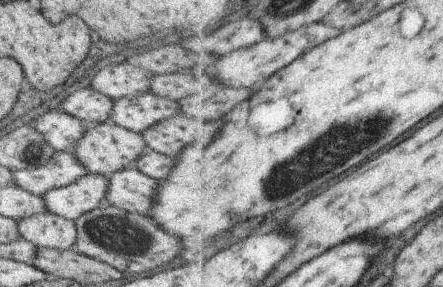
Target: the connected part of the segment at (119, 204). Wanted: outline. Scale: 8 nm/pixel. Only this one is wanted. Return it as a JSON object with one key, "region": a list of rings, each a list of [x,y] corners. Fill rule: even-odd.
{"region":[[[133,167],[114,172],[109,180],[106,205],[137,214],[147,214],[153,208],[155,194],[159,188],[157,180],[151,180]]]}

